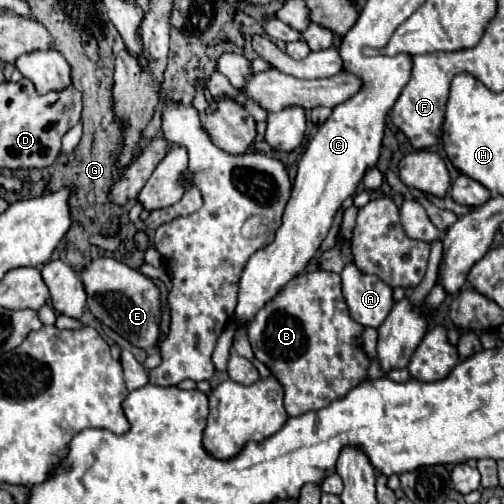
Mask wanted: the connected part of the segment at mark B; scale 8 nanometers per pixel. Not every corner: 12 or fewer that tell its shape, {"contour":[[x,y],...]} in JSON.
{"contour":[[293,278],[247,328],[289,416],[367,378],[341,278]]}

